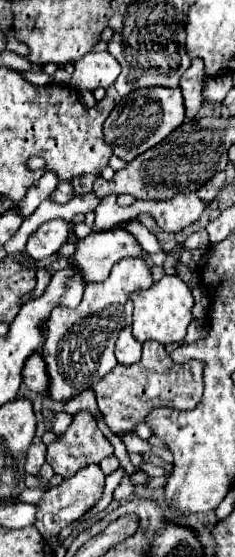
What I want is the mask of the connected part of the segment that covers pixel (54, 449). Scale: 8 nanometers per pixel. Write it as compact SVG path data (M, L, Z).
M77 411L73 415L73 421L67 427L67 431L55 443L47 445L47 463L63 479L73 477L81 467L97 465L101 459L111 457L111 455L113 455L113 447L107 441L107 437L101 433L101 429L97 427L97 423L95 423L95 419L93 419L93 415L89 411Z

